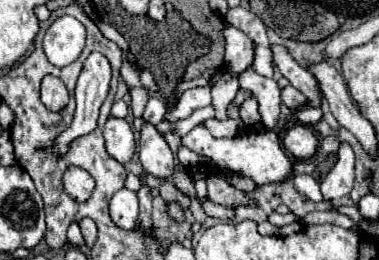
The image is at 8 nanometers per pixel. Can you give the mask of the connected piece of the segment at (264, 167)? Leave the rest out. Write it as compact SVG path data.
M197 125L181 139L181 143L199 155L205 155L211 161L209 165L213 165L213 171L227 169L231 173L241 173L245 177L251 177L257 185L269 185L269 183L277 185L293 177L293 161L283 149L283 143L275 131L263 131L263 133L247 131L235 137L217 139L203 125Z

